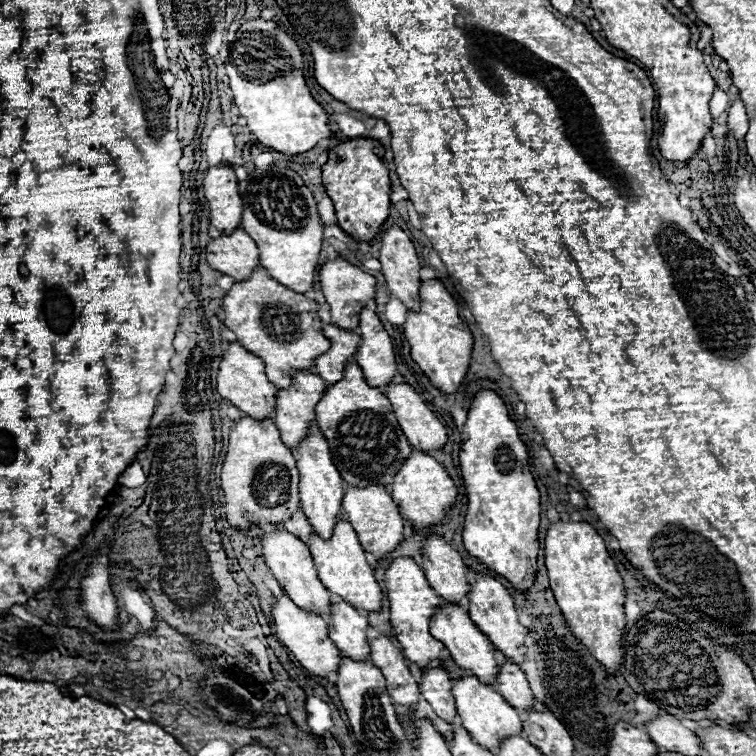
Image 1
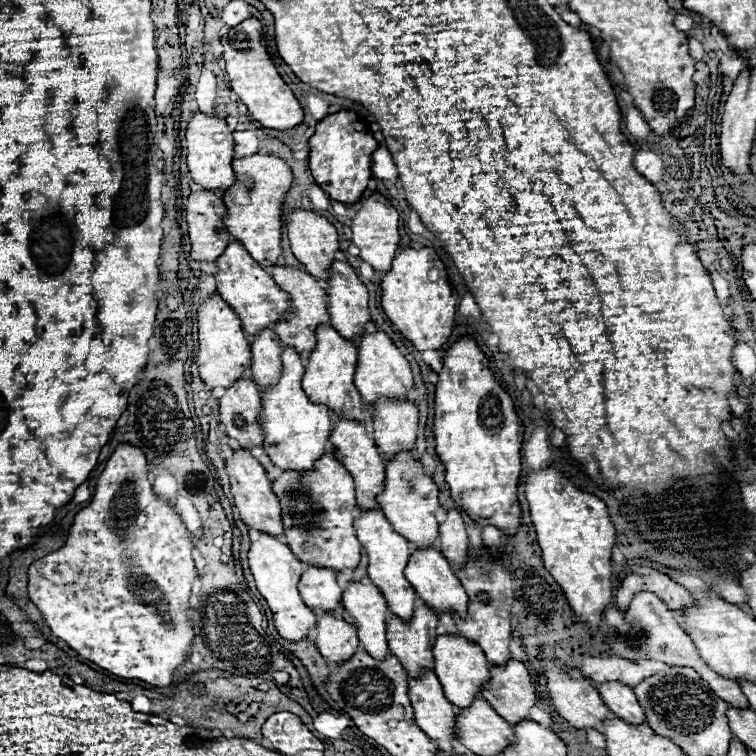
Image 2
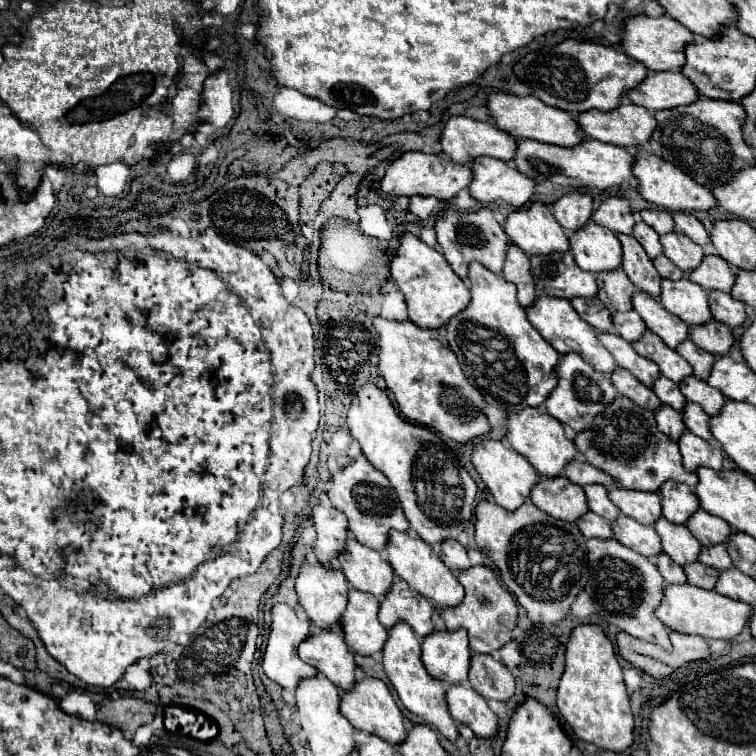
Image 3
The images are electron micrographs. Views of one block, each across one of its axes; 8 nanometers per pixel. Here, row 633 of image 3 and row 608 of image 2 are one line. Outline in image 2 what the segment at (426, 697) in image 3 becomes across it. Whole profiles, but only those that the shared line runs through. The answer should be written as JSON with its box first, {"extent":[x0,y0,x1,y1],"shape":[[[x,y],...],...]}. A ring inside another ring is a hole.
{"extent":[354,510,416,620],"shape":[[[380,510],[360,512],[360,516],[354,520],[354,528],[356,528],[360,544],[368,552],[368,576],[370,576],[372,584],[378,586],[378,590],[386,596],[390,612],[394,612],[402,620],[410,620],[414,606],[416,606],[416,592],[410,586],[410,582],[404,578],[404,568],[406,568],[408,556],[412,552],[410,542],[394,532],[394,528],[390,526],[390,522],[386,520],[386,516]]]}

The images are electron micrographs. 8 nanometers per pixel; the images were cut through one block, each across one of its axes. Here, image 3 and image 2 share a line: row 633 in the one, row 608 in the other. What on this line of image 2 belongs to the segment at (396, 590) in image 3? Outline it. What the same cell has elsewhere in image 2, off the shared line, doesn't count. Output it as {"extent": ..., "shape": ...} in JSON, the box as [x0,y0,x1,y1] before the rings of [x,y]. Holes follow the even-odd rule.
{"extent":[386,600,438,676],"shape":[[[418,600],[416,610],[408,622],[400,620],[396,614],[388,614],[386,640],[390,652],[398,656],[410,676],[418,676],[422,668],[432,670],[432,646],[436,640],[436,624],[438,616],[422,600]]]}

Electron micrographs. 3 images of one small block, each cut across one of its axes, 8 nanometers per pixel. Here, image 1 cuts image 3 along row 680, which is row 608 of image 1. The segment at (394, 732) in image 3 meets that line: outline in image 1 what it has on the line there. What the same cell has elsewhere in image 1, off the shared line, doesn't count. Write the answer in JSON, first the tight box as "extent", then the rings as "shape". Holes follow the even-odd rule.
{"extent":[308,518,382,612],"shape":[[[346,518],[338,520],[330,540],[322,540],[318,534],[312,534],[308,546],[314,556],[318,576],[334,598],[340,598],[340,600],[352,604],[354,608],[366,610],[366,612],[380,612],[382,610],[382,590],[374,578],[374,570],[370,568],[368,560],[364,556],[364,550],[358,542],[358,536]]]}

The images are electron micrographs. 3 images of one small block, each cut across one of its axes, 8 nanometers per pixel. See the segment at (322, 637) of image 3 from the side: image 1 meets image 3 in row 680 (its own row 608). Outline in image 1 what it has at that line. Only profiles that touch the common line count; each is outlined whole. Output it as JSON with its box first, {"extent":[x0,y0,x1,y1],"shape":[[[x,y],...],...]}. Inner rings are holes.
{"extent":[328,602,372,660],"shape":[[[346,602],[332,604],[328,630],[342,656],[350,656],[352,660],[372,660],[366,636],[368,620],[362,618],[354,606]]]}

